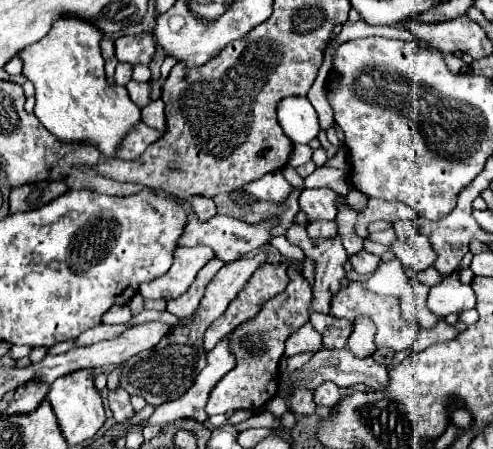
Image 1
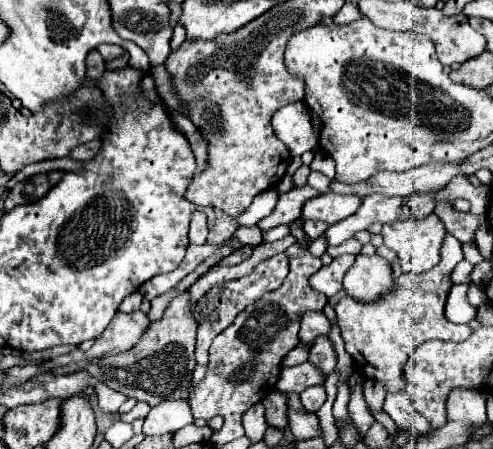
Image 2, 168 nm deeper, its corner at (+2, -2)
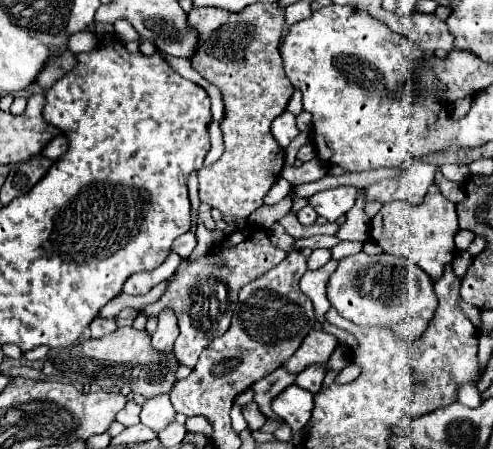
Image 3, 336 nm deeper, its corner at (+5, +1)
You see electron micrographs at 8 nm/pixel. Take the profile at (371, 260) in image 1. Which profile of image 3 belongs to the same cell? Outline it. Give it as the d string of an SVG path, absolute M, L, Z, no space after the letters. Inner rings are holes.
M357 253L339 261L333 279L327 283L327 297L331 305L353 323L389 323L399 337L417 339L435 313L435 293L431 283L433 279L421 267L415 267L415 263L407 263L407 259L399 259L389 253L375 257Z

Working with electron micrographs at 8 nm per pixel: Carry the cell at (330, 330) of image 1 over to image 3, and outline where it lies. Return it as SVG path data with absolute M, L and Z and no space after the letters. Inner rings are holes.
M309 365L305 371L301 371L295 379L295 383L299 387L305 387L307 391L313 391L313 393L319 393L321 391L321 383L327 375L327 369L323 365Z

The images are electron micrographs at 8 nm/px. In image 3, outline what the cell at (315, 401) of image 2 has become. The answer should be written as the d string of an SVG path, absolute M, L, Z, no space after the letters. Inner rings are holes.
M297 383L289 385L273 403L273 411L285 419L285 423L293 429L293 433L299 433L299 429L307 423L313 411L313 393L299 387Z

